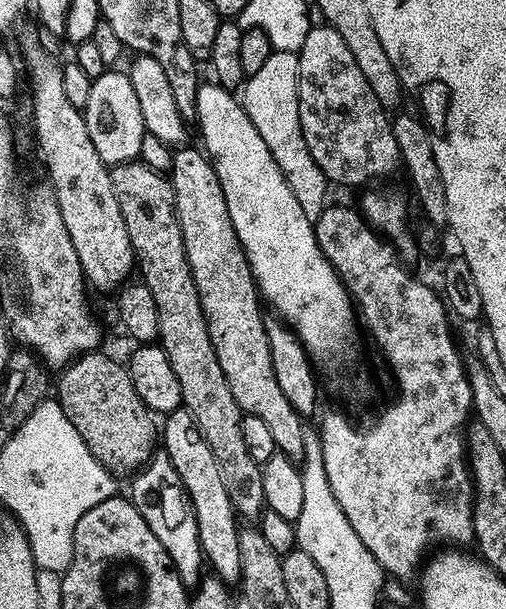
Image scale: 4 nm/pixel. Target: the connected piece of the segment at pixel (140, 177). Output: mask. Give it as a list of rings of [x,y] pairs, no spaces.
[[[139,159],[129,160],[126,164],[117,164],[111,169],[114,182],[114,198],[118,198],[118,210],[122,210],[122,222],[126,222],[126,234],[130,234],[132,253],[136,255],[139,279],[154,294],[154,306],[158,310],[158,341],[164,349],[166,358],[170,358],[170,366],[182,386],[182,406],[194,418],[202,438],[206,438],[206,446],[210,446],[210,454],[214,454],[214,462],[218,462],[218,475],[226,486],[226,494],[230,494],[233,510],[245,521],[256,522],[266,505],[262,494],[261,465],[250,458],[246,451],[246,442],[242,439],[242,413],[238,402],[234,402],[234,394],[230,394],[230,386],[222,374],[222,366],[218,366],[218,354],[214,354],[214,342],[210,342],[210,330],[206,326],[206,318],[202,310],[202,302],[198,294],[198,286],[194,286],[194,278],[190,274],[190,266],[186,258],[186,250],[182,242],[182,230],[178,226],[176,207],[174,206],[174,190],[172,181],[165,173],[155,172],[149,164]]]

